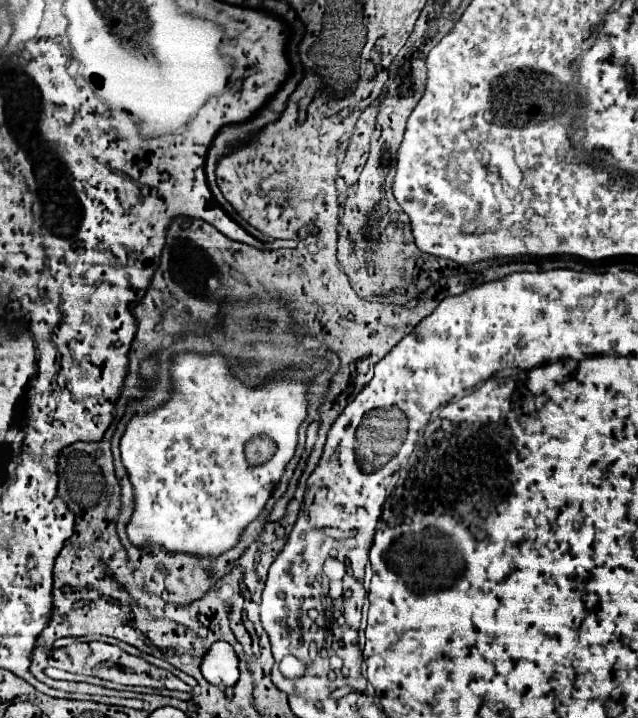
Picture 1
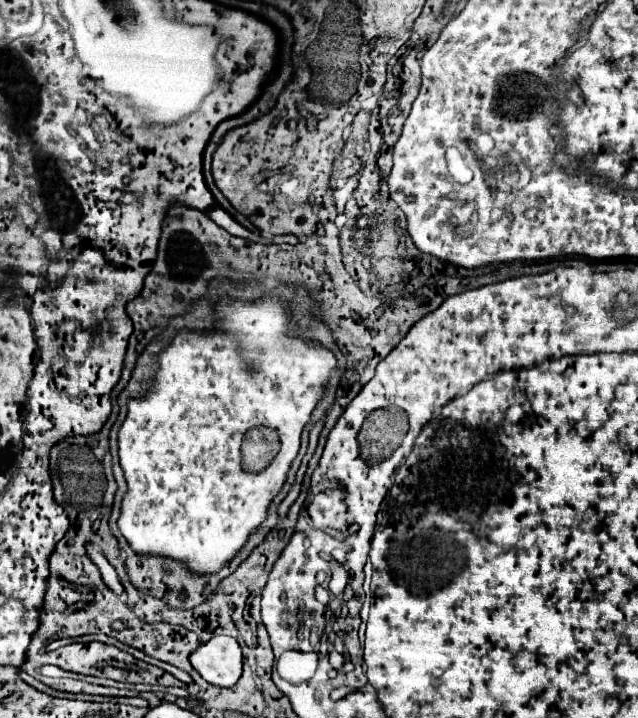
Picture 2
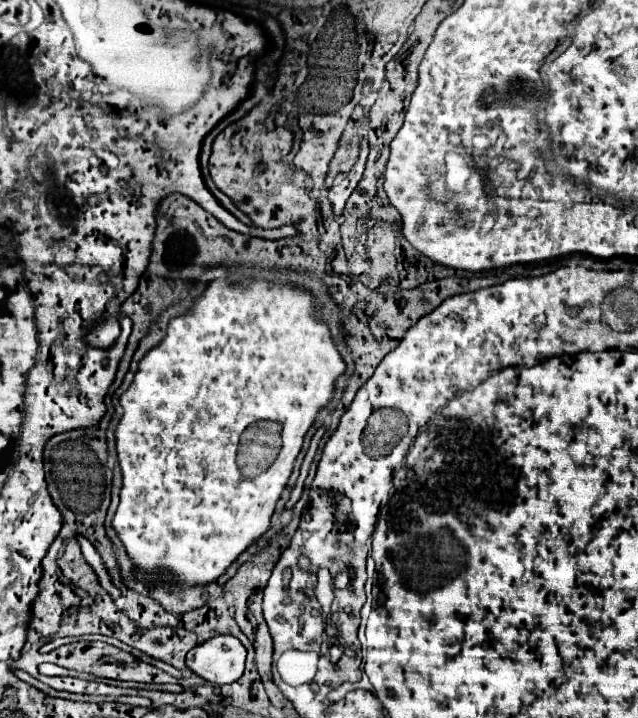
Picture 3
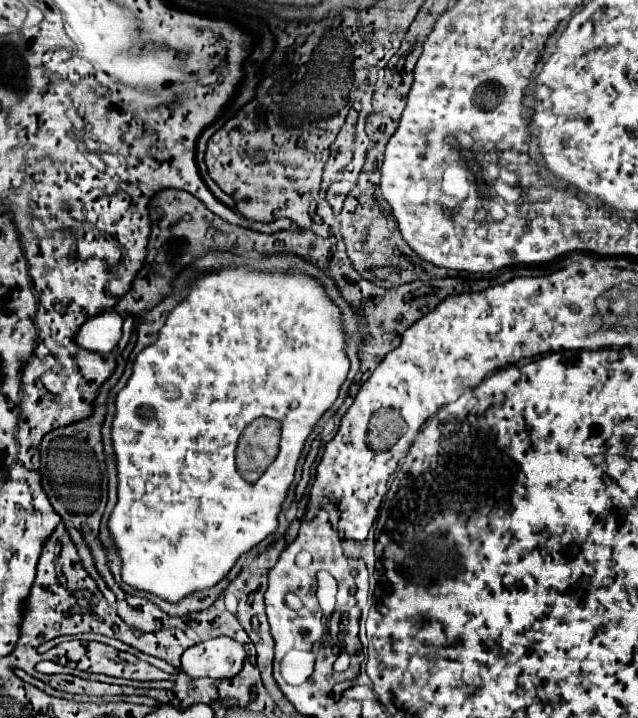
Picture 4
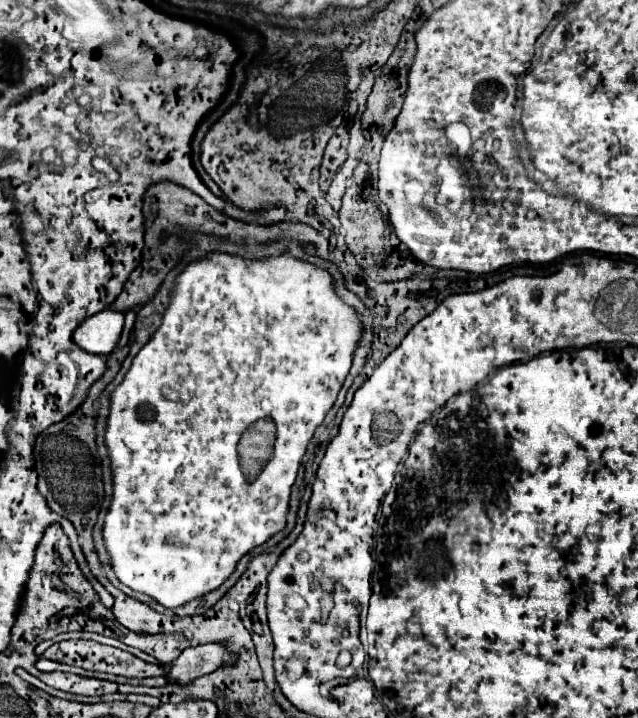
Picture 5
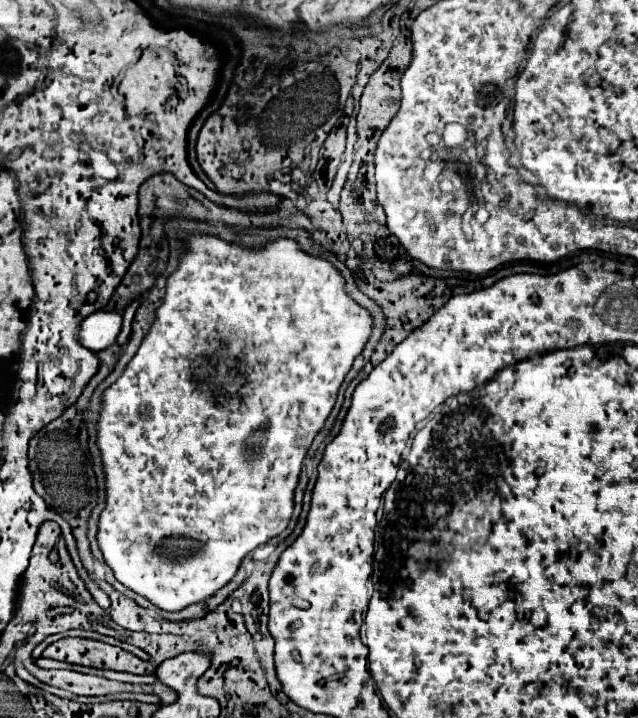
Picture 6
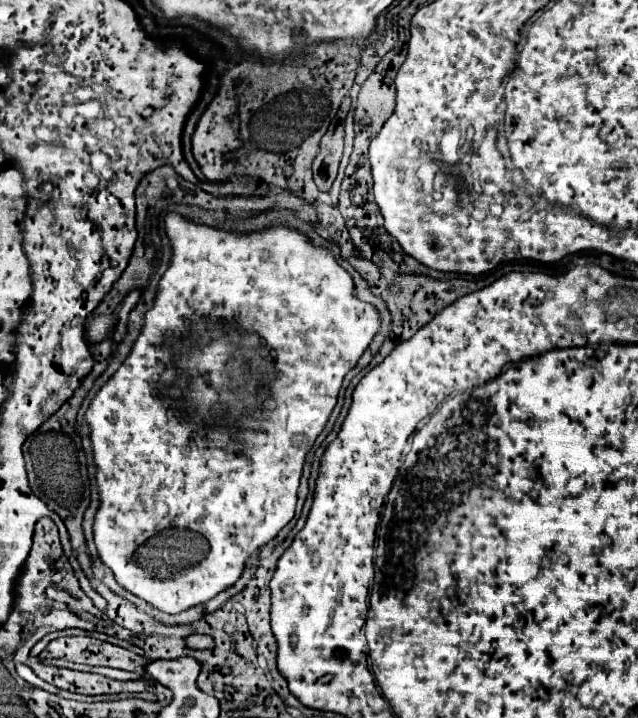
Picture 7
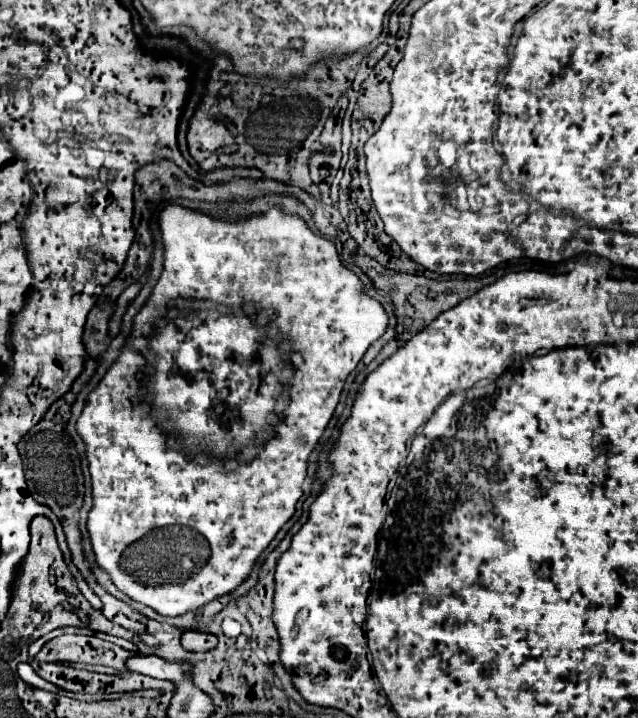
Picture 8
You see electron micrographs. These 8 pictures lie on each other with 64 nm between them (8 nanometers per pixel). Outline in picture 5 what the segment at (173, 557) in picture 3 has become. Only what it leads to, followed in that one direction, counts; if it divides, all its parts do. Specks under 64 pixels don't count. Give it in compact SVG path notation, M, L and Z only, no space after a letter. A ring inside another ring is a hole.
M210 254L208 260L190 262L186 266L186 270L176 278L174 294L172 294L170 306L164 312L162 326L156 330L152 340L136 354L136 360L132 360L132 366L128 370L130 374L112 392L112 406L110 406L108 428L106 428L106 446L112 458L112 478L116 474L114 478L116 482L114 482L112 506L106 514L106 524L104 524L104 544L112 558L114 572L122 584L132 588L134 592L152 596L166 608L178 608L190 602L192 598L198 598L216 590L234 572L238 560L246 552L250 552L254 546L264 544L270 536L274 536L286 526L290 490L296 480L300 460L306 452L306 446L314 430L318 428L318 424L322 424L326 412L336 402L336 396L344 384L344 378L348 376L352 354L360 340L360 332L362 332L360 316L356 314L354 308L346 306L336 296L334 286L332 286L332 276L326 270L316 268L314 264L296 260L288 254L282 254L278 258L266 258L266 260L244 260L230 254ZM262 414L270 416L278 428L274 458L264 466L264 470L254 482L248 482L238 464L236 444L242 432L252 422L262 418Z

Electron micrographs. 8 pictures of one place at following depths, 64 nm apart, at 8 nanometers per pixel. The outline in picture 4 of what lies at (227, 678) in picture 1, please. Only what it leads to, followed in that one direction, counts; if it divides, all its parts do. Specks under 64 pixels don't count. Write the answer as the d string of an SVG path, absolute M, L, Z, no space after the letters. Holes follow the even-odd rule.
M218 636L188 648L182 654L182 672L192 678L234 678L244 664L246 650L240 642Z

